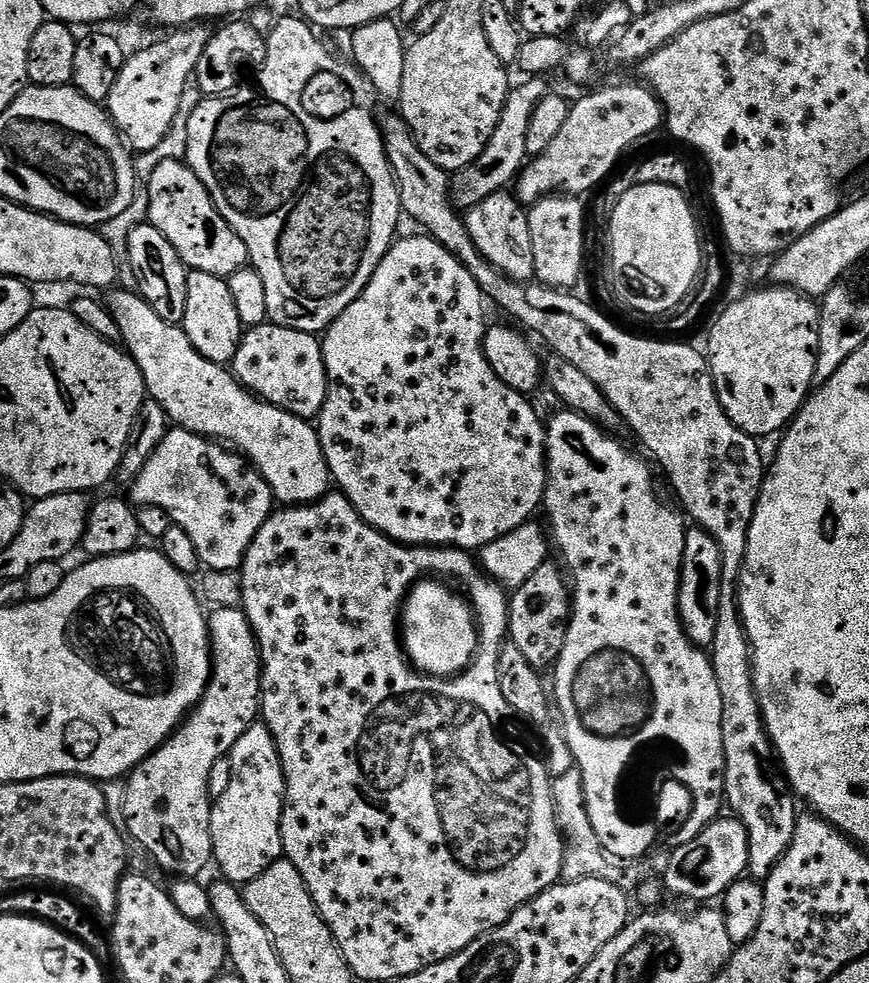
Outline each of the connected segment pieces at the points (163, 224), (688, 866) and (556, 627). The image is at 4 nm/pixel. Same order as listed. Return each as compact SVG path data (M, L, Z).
M183 159L162 162L146 177L146 184L148 184L148 189L146 189L147 223L152 224L154 230L158 230L158 234L162 234L162 238L166 238L166 242L170 242L170 246L174 246L174 250L178 254L178 258L182 258L185 268L202 274L214 274L227 278L233 276L239 268L249 267L246 242L242 242L242 238L238 238L238 234L228 225L226 218L222 218L222 214L218 214L210 194L202 186L198 174L194 174L194 170L188 167Z
M721 818L705 826L689 844L680 844L669 854L663 887L684 900L719 901L731 884L747 873L749 856L746 828L742 822L735 818Z
M543 564L527 582L522 582L522 586L511 593L508 601L510 643L518 646L518 650L522 650L526 657L526 662L530 662L530 666L538 670L551 669L560 657L564 635L568 629L568 614L572 611L565 573L553 564Z

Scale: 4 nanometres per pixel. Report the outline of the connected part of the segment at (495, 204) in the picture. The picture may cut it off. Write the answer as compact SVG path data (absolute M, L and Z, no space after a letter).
M511 191L495 192L482 202L467 209L464 224L474 246L503 276L528 282L536 275L534 270L534 242L530 242L530 222L525 205Z

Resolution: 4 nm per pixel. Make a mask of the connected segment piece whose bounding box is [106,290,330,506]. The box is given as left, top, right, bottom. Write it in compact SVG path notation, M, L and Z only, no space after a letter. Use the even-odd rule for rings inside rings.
M116 291L107 293L106 307L118 322L123 347L142 370L147 395L162 406L175 427L231 446L259 470L281 505L313 504L328 495L328 463L319 431L309 421L267 404L249 392L225 365L202 358L183 327L162 322L135 291Z

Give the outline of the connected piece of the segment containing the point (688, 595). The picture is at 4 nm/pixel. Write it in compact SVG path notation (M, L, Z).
M692 526L684 534L684 557L680 567L678 610L684 633L692 644L708 650L714 642L714 629L718 627L718 602L722 598L722 556L718 542L706 529Z

